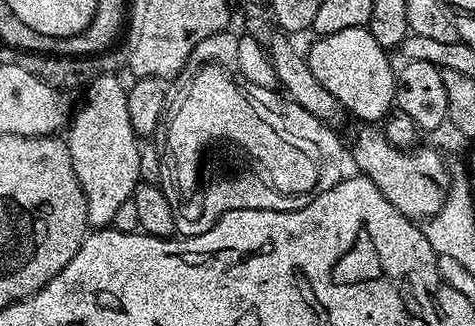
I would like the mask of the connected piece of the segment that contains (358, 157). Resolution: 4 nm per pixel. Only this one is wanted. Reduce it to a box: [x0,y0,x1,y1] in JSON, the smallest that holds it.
[351,127,449,219]

